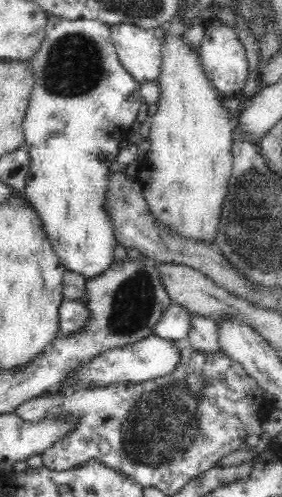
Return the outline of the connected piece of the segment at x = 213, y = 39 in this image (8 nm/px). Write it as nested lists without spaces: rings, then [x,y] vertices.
[[[210,21],[210,26],[205,26],[203,39],[197,49],[198,58],[202,61],[204,76],[210,79],[214,89],[225,96],[234,92],[240,92],[247,80],[248,61],[242,43],[238,40],[236,32],[230,26],[220,24],[220,21]]]

